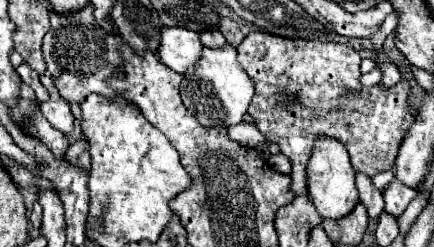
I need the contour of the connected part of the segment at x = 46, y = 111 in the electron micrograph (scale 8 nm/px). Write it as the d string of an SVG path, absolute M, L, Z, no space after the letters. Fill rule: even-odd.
M44 72L40 74L40 82L46 86L46 90L50 92L50 100L40 104L40 110L42 114L46 116L46 120L60 132L64 134L70 134L74 130L74 116L70 112L70 104L58 96L56 92L56 86L52 84L52 78Z

